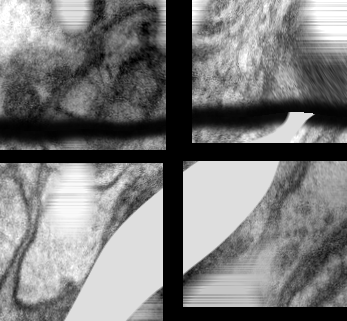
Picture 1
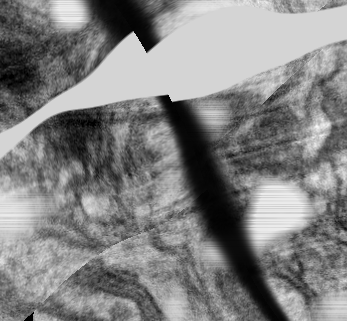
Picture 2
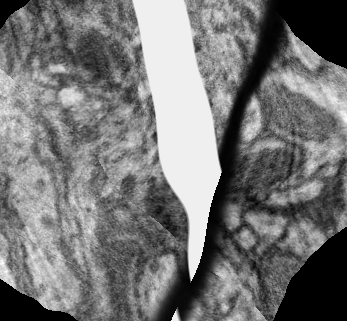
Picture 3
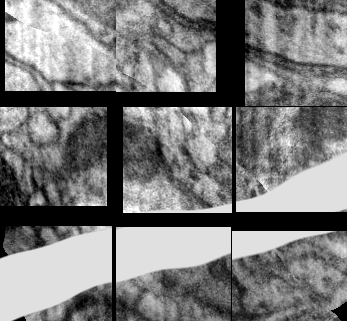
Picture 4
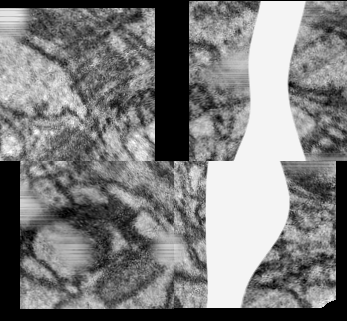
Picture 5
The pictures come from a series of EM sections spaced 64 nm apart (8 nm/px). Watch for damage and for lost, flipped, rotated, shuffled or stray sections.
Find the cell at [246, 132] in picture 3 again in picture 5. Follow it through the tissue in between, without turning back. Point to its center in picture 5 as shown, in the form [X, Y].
[146, 226]

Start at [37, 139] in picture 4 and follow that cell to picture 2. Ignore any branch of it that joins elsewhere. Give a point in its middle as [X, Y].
[282, 248]

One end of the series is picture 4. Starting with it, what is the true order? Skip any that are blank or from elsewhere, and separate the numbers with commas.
4, 1, 5, 2, 3

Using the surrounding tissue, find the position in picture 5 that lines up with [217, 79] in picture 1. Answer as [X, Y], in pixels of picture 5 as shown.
[196, 209]

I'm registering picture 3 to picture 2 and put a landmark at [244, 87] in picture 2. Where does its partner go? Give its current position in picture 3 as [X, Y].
[336, 110]

